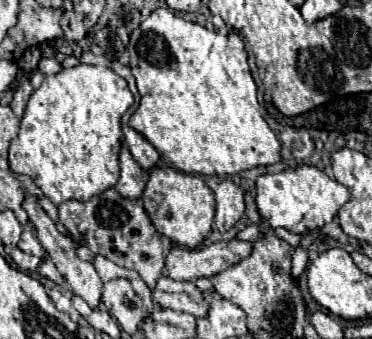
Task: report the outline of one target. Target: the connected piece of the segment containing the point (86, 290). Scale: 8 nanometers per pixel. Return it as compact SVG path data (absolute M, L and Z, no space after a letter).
M26 197L26 201L24 201L24 209L26 209L28 215L30 215L30 223L36 227L36 237L38 237L38 241L42 243L42 247L46 249L46 253L48 253L50 259L54 261L54 265L56 265L56 269L60 271L60 275L66 279L70 291L72 291L74 295L82 297L92 309L98 307L98 303L100 303L100 295L102 295L102 289L104 289L104 283L102 283L102 279L98 277L98 273L96 273L96 269L92 267L92 263L82 261L82 259L76 257L72 239L68 239L68 237L64 237L62 233L58 233L54 221L44 213L44 209L38 205L36 197Z

